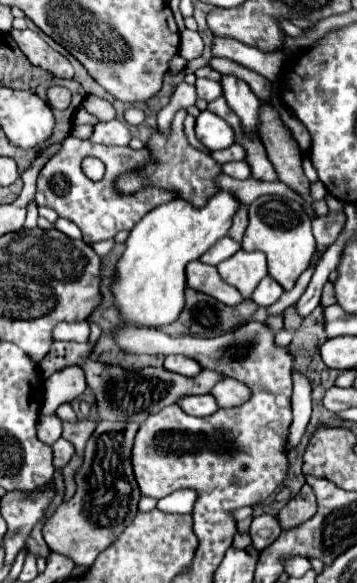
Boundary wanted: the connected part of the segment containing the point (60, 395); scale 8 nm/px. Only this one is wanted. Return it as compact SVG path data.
M68 366L54 372L44 380L44 396L42 399L42 415L56 414L57 408L66 402L72 402L86 390L84 370L80 366Z

